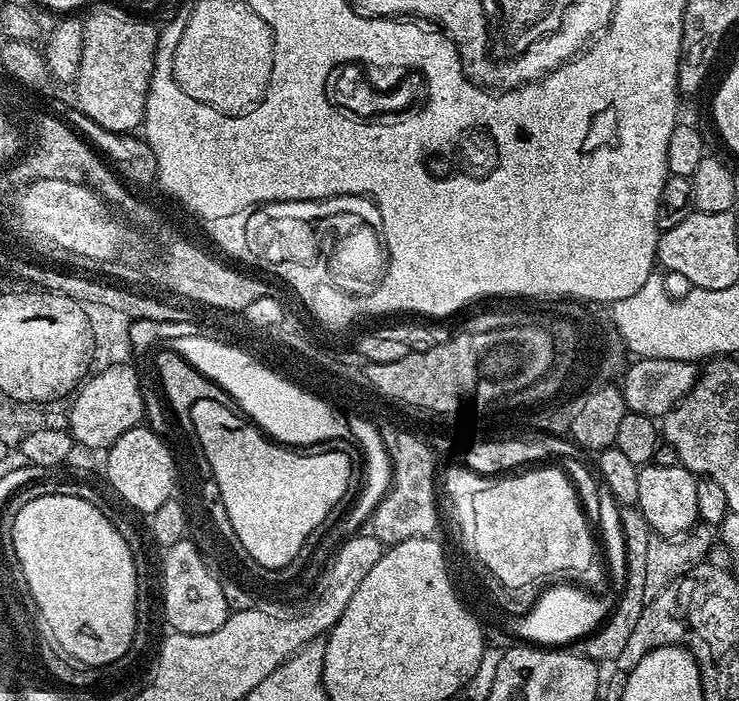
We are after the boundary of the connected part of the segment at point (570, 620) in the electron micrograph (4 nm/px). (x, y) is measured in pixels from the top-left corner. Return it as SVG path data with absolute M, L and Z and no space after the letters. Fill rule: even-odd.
M560 582L555 586L557 588L544 588L533 608L515 621L515 635L524 639L521 641L532 646L568 646L595 632L605 623L610 604L600 600L604 598L567 582Z

